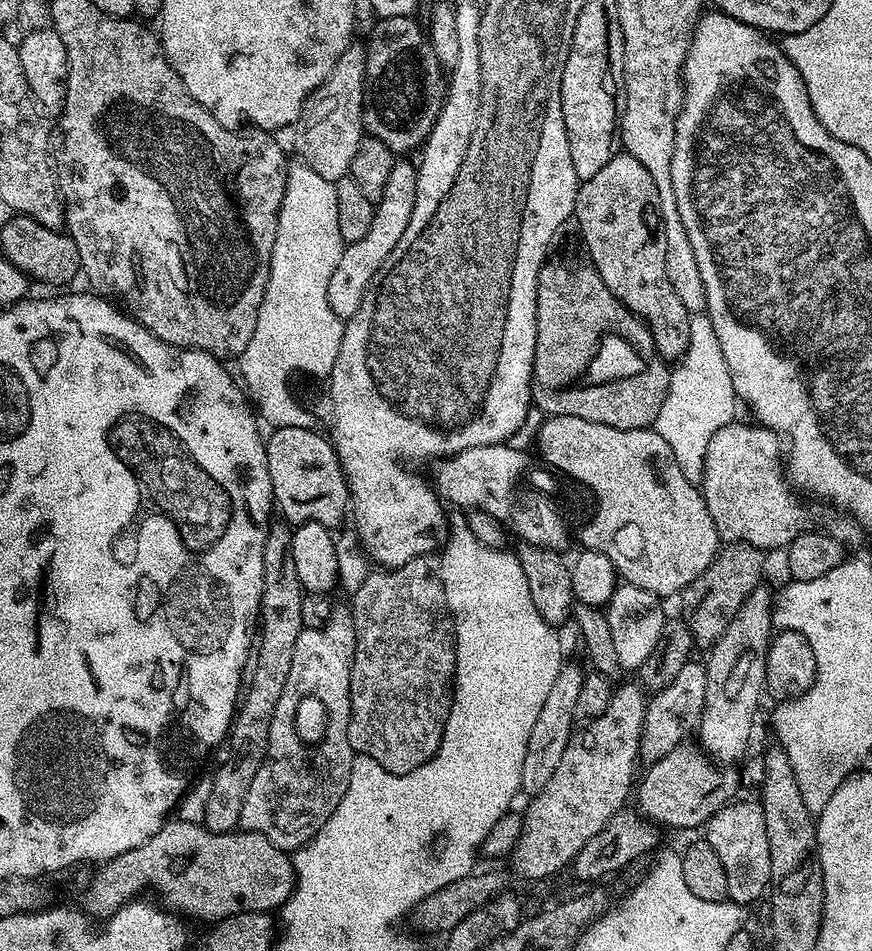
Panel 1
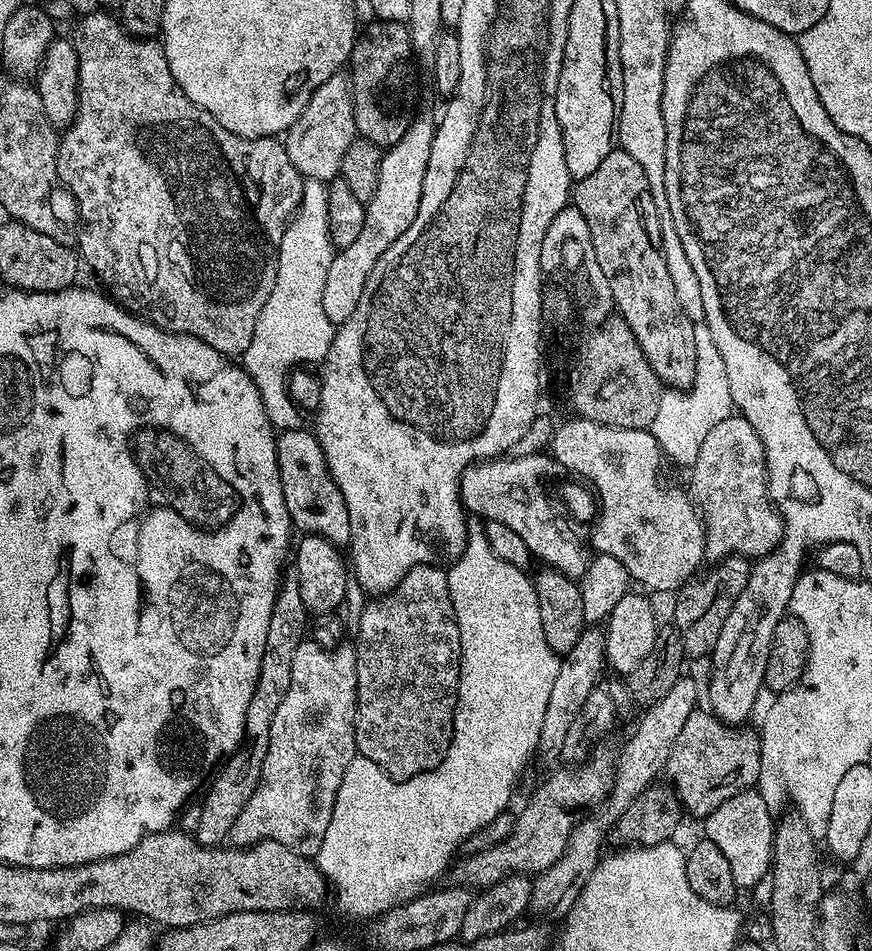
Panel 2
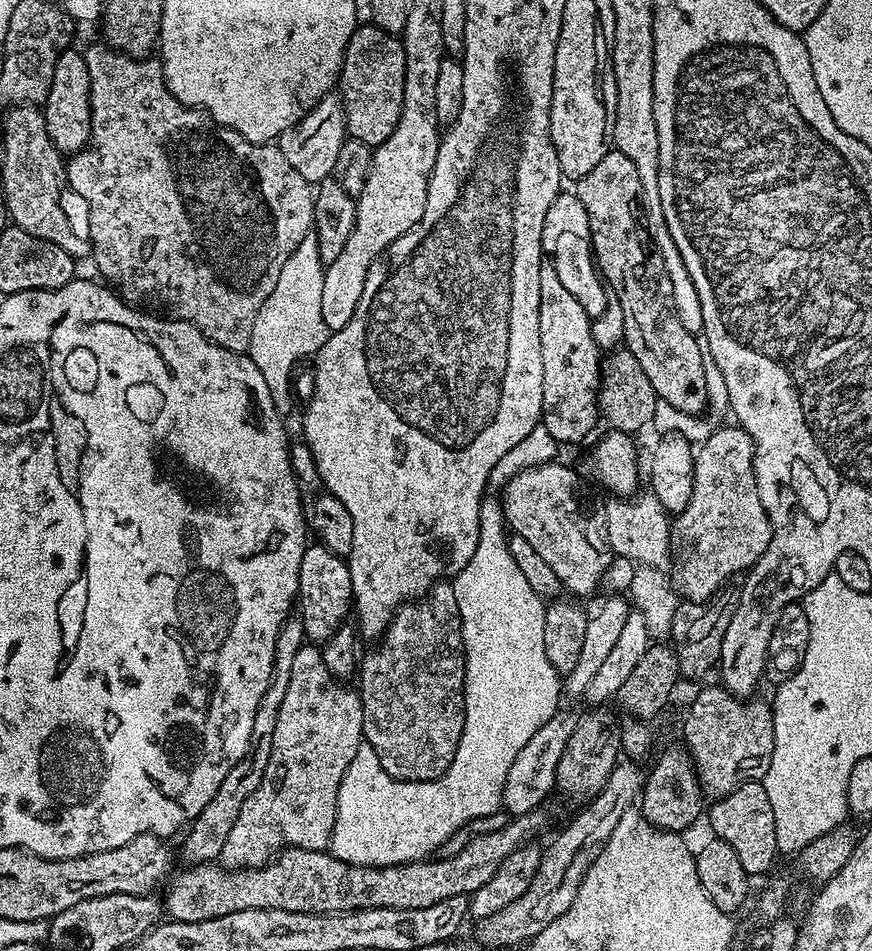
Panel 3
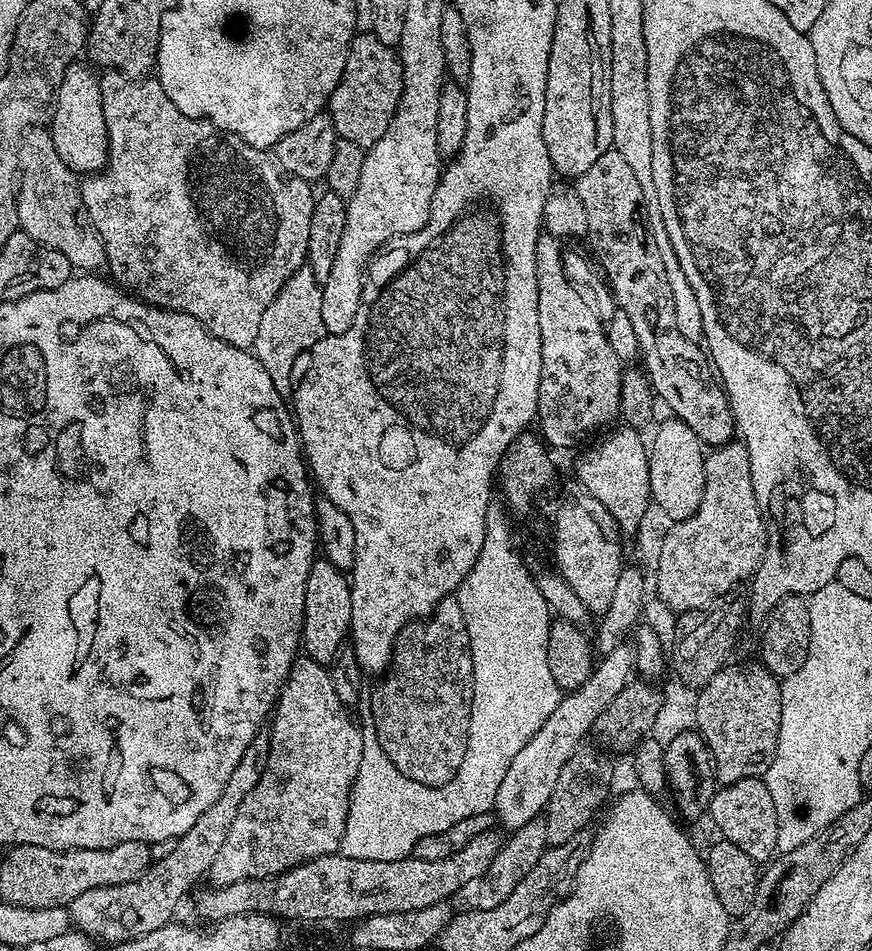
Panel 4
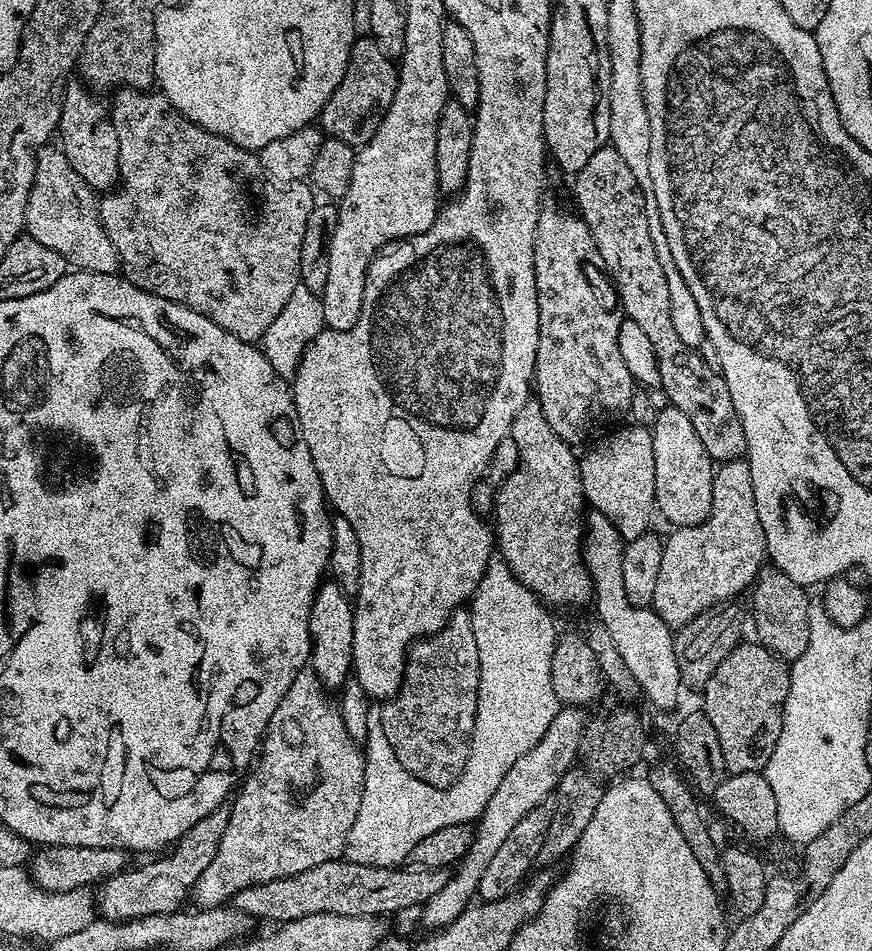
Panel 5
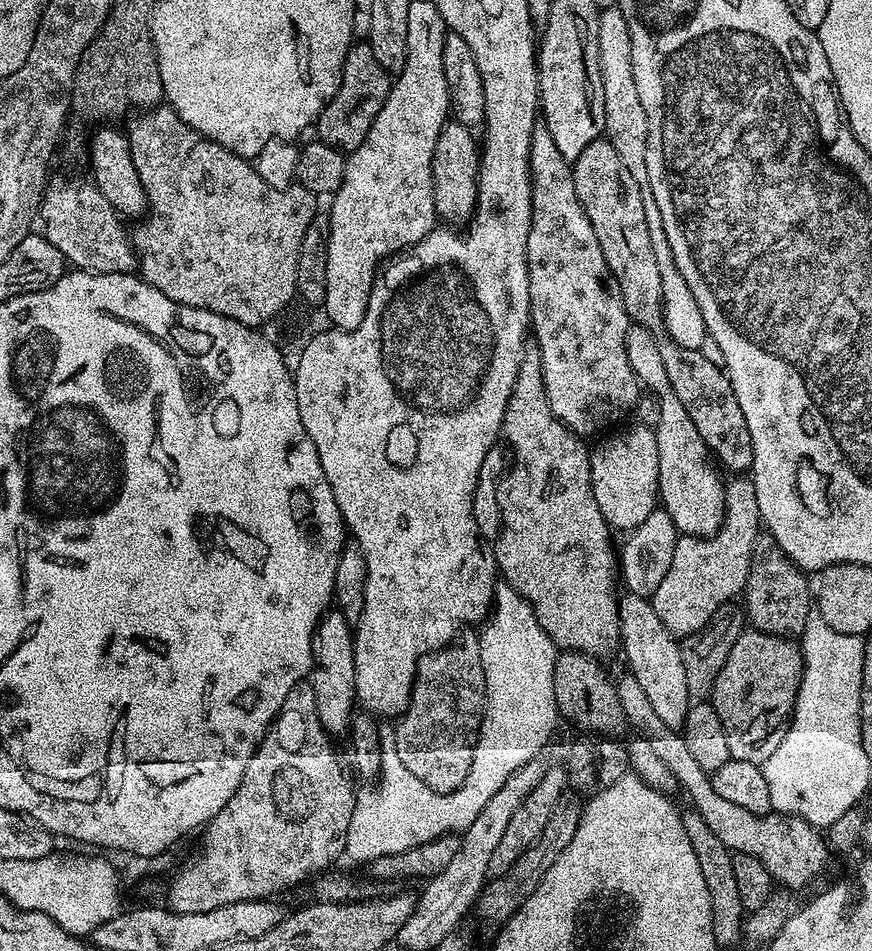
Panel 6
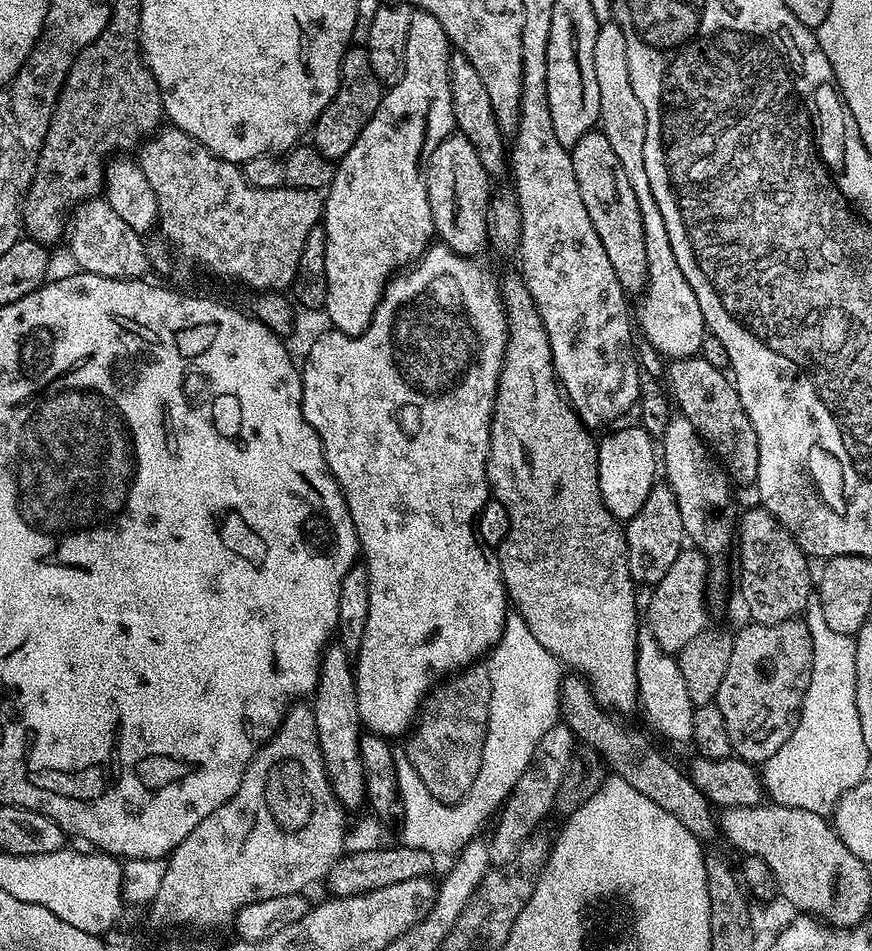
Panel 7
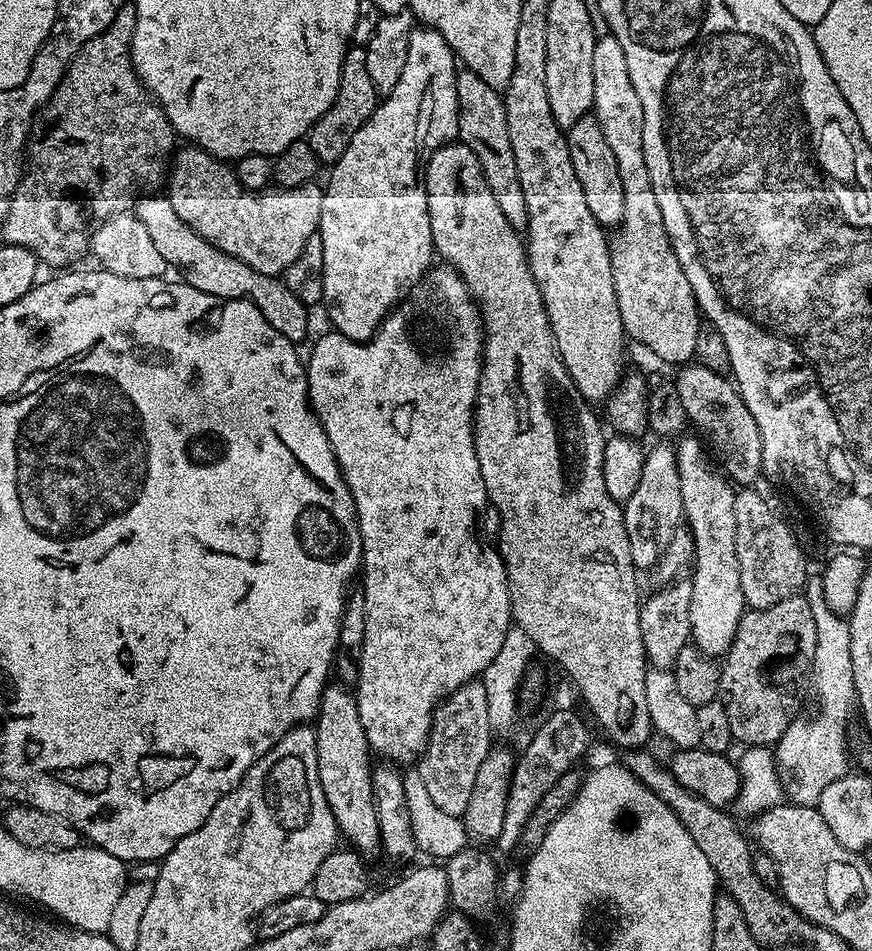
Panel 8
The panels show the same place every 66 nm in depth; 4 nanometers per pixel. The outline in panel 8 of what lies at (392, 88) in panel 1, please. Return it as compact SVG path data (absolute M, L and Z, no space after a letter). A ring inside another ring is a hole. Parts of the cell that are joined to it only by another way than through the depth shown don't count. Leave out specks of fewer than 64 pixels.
M349 47L342 62L338 94L334 98L330 110L326 110L326 114L322 114L322 118L318 118L318 122L308 131L306 137L310 150L314 150L321 165L336 164L338 158L342 158L342 154L346 154L346 146L350 146L350 138L354 138L354 134L358 134L358 130L367 122L370 114L374 114L377 103L378 93L374 81L370 79L370 73L366 70L366 47Z

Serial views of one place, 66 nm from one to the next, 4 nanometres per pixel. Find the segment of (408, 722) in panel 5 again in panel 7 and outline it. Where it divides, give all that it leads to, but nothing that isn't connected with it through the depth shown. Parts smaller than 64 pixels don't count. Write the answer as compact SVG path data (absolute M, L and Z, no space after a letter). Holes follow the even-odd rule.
M473 662L467 668L441 679L424 697L419 713L407 733L408 745L402 748L410 766L422 778L426 790L434 794L444 804L457 804L474 786L474 778L478 778L478 770L482 766L482 750L484 739L488 736L488 707L490 706L490 674L484 662Z

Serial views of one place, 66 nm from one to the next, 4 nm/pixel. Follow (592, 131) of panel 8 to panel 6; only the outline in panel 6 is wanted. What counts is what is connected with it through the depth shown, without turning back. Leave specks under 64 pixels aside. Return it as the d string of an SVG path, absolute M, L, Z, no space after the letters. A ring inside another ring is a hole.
M606 138L590 142L590 146L586 146L586 150L582 150L582 154L578 154L578 158L572 164L572 177L574 178L574 190L578 190L578 202L582 202L582 210L586 210L586 218L590 218L590 226L594 226L594 234L598 237L598 246L602 246L602 258L606 258L606 266L612 275L615 291L618 293L620 301L624 303L629 321L632 324L641 324L643 328L663 329L664 303L660 301L662 298L662 276L658 270L658 262L654 258L654 246L650 246L650 230L646 222L646 209L642 207L642 194L638 190L638 182L634 182L630 170L626 170L626 166L622 166L622 158L618 158L618 150L614 150L614 146Z

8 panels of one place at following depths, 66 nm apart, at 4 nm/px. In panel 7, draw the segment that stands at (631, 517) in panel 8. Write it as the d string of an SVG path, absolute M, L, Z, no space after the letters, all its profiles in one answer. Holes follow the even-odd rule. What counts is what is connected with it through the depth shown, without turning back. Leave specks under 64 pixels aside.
M656 482L653 485L649 496L642 504L640 512L634 514L627 521L624 537L628 543L630 574L637 585L648 584L647 586L655 586L659 580L666 578L666 570L670 570L670 566L674 566L674 558L678 558L678 554L682 551L682 545L686 540L684 527L682 526L682 514L678 514L678 502L667 483Z

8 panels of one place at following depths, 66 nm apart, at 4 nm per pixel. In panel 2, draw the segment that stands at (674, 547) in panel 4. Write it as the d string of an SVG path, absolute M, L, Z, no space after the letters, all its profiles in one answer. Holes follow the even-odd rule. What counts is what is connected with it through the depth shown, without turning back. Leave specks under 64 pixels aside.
M744 416L726 417L706 434L706 438L702 438L702 450L698 450L698 458L690 465L690 472L690 495L704 517L709 561L727 560L733 554L759 558L778 547L784 537L784 519L768 499L764 443Z

